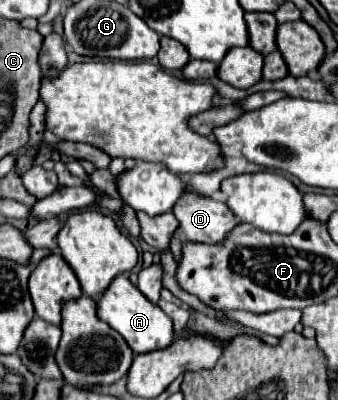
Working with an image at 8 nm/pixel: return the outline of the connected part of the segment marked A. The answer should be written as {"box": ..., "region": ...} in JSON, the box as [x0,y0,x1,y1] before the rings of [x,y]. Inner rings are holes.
{"box":[96,275,176,353],"region":[[[124,275],[120,279],[114,279],[112,287],[108,287],[108,291],[104,291],[102,299],[98,299],[96,303],[98,303],[98,317],[106,321],[110,327],[114,327],[126,339],[126,343],[134,353],[150,353],[156,349],[166,349],[176,339],[172,319],[156,303],[148,301],[138,291],[138,287],[132,285]]]}

